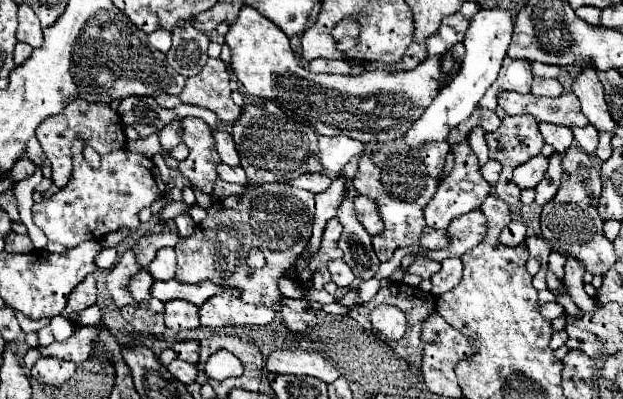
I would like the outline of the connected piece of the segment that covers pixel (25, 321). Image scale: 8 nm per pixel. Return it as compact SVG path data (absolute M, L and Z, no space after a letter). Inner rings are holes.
M17 312L17 320L19 320L19 324L21 324L23 332L37 332L37 330L41 330L43 326L47 326L47 324L49 324L49 318L43 318L43 320L35 322L35 320L29 320L27 316L23 316L21 312Z

